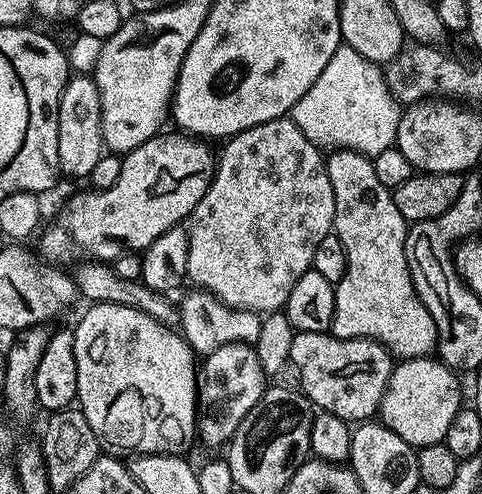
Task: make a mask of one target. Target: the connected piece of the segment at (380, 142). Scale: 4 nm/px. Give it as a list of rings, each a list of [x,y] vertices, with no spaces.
[[[342,43],[331,54],[323,74],[315,78],[315,86],[295,102],[291,119],[303,134],[315,145],[325,150],[348,150],[374,157],[383,150],[394,147],[401,121],[402,109],[385,82],[386,75],[376,64],[372,64],[359,50]]]

